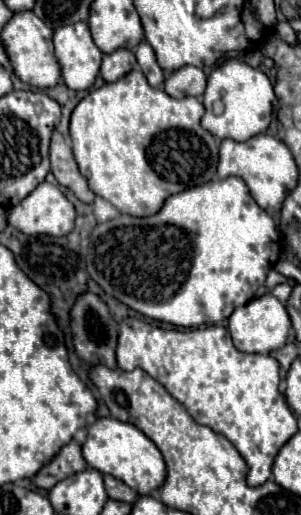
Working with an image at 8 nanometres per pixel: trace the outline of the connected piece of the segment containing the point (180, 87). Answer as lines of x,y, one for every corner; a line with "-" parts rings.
182,66
180,70
168,74
164,90
172,98
184,96
202,96
206,90
206,74
196,66

